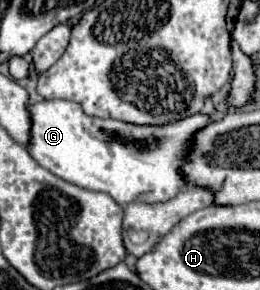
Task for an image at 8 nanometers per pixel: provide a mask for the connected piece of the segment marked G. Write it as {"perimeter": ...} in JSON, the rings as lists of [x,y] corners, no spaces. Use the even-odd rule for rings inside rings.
{"perimeter":[[[41,100],[29,104],[33,118],[29,154],[55,176],[85,190],[105,192],[117,204],[167,202],[189,186],[181,166],[193,150],[193,138],[209,122],[209,114],[193,114],[163,126],[129,124],[111,118],[87,116],[77,102]]]}

